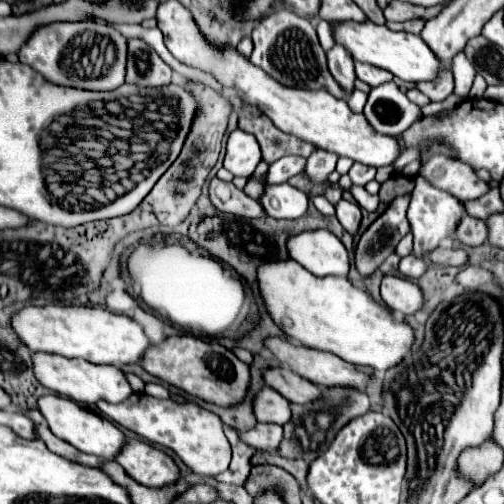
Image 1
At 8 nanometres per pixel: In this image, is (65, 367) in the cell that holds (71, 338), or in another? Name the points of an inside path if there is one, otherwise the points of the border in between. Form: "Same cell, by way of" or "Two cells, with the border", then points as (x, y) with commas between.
Two cells, with the border (34, 353), (46, 352), (47, 354), (56, 354), (59, 356), (64, 356), (65, 358), (83, 359), (87, 362), (91, 362), (91, 364), (121, 367)

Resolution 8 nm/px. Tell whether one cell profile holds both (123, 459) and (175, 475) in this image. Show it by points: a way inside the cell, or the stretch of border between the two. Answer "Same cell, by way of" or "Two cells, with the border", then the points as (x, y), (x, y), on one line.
Same cell, by way of (164, 473)

